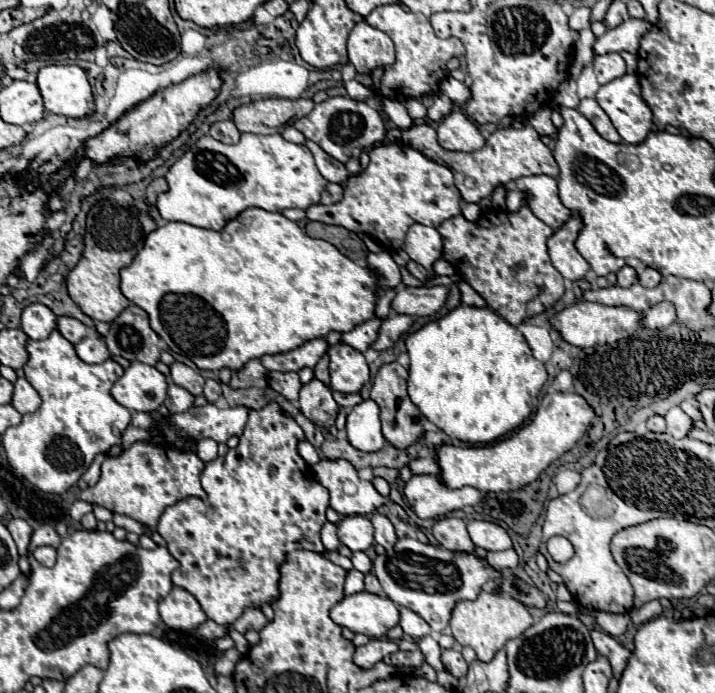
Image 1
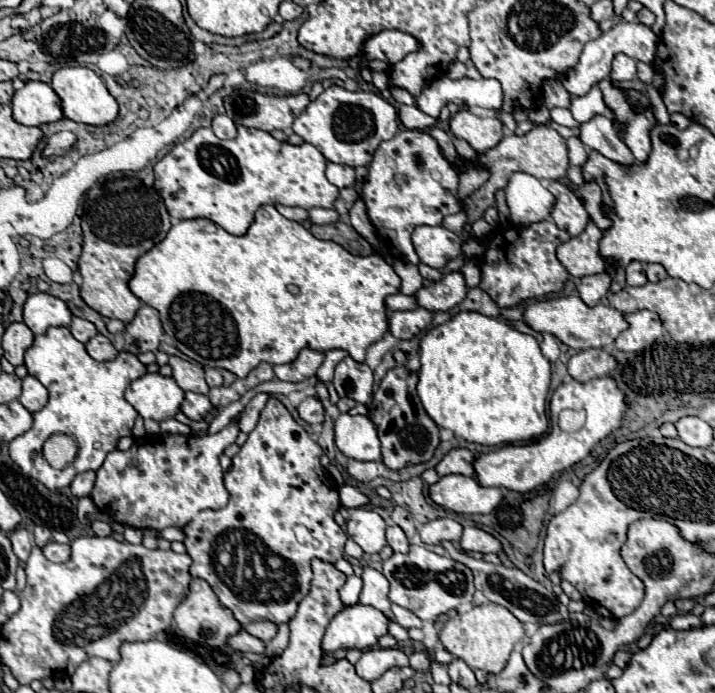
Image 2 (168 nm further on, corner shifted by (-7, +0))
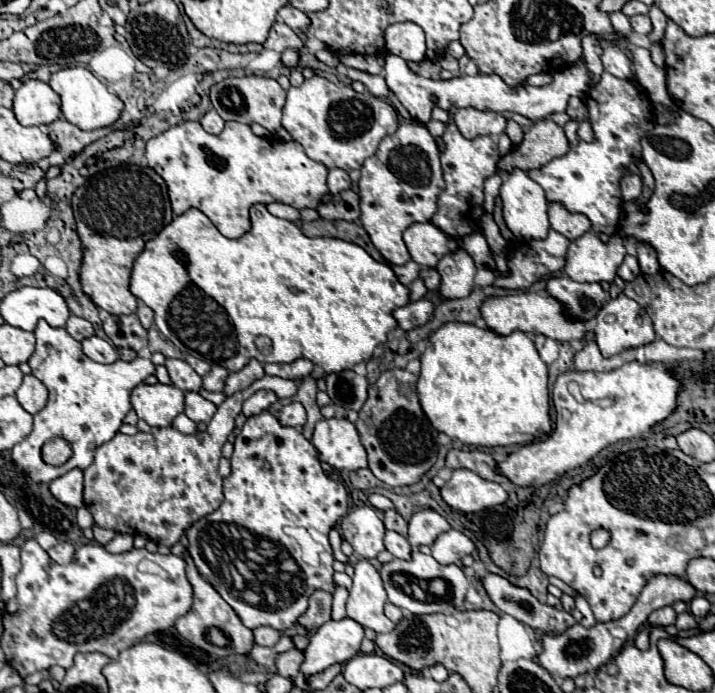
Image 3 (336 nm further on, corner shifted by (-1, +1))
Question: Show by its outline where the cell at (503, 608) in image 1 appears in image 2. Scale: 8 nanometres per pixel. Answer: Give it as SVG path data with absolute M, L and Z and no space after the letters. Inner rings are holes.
M485 603L479 607L473 607L467 613L457 613L455 617L449 617L439 633L441 645L457 659L465 661L471 669L481 669L485 673L501 673L507 665L507 659L513 651L513 645L523 637L523 625L507 613L501 605Z

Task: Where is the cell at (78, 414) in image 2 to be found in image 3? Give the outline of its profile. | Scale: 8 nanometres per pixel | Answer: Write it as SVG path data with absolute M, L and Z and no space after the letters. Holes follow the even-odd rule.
M45 320L37 324L35 338L37 346L27 364L31 366L33 376L39 378L49 390L49 400L45 408L33 416L31 434L11 448L11 456L13 462L23 468L31 480L49 484L73 468L85 470L89 464L93 464L95 450L119 432L125 414L131 410L131 388L153 374L155 366L145 358L135 358L131 362L119 358L113 364L97 364L83 354L81 342L73 340L67 330L53 328ZM57 436L63 436L71 444L73 456L63 466L51 468L41 460L41 446Z

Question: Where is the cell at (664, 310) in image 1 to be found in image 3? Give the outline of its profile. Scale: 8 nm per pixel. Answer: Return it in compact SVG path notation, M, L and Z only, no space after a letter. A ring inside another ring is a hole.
M619 294L615 300L609 300L601 308L601 312L595 316L593 332L595 332L595 342L599 344L599 350L601 350L603 356L615 356L623 350L645 346L645 344L651 344L657 338L647 312L635 300L627 298L625 294Z

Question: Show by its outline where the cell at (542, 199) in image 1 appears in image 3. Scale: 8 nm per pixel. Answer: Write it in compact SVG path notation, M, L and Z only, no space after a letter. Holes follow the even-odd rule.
M549 204L549 222L553 230L557 230L569 240L575 240L591 230L591 222L587 216L573 214L563 204Z

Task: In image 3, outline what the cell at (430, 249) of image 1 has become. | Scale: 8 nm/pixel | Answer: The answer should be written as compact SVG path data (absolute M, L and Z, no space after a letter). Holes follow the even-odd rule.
M431 222L411 224L403 232L403 240L409 248L411 258L417 264L429 266L429 268L435 268L437 262L441 260L441 256L445 256L457 248L457 242L451 240L449 236L445 236L445 232L441 232Z

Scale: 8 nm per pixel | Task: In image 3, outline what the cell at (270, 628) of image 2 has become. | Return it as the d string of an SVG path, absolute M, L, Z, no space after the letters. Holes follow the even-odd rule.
M269 626L255 628L253 636L255 636L255 644L259 644L259 646L273 646L279 640L279 632L275 628L269 628Z

